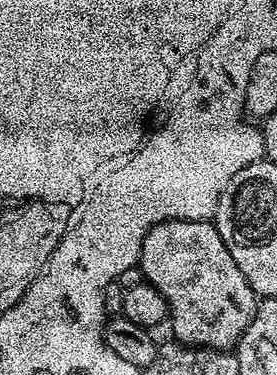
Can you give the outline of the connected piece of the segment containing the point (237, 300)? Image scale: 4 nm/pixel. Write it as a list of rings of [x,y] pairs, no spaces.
[[[163,221],[158,223],[142,243],[138,262],[147,284],[155,287],[168,304],[168,321],[172,325],[171,336],[182,345],[195,345],[201,349],[231,350],[240,342],[252,313],[256,309],[258,295],[250,287],[246,275],[238,271],[234,255],[226,251],[222,235],[218,235],[212,221]]]

